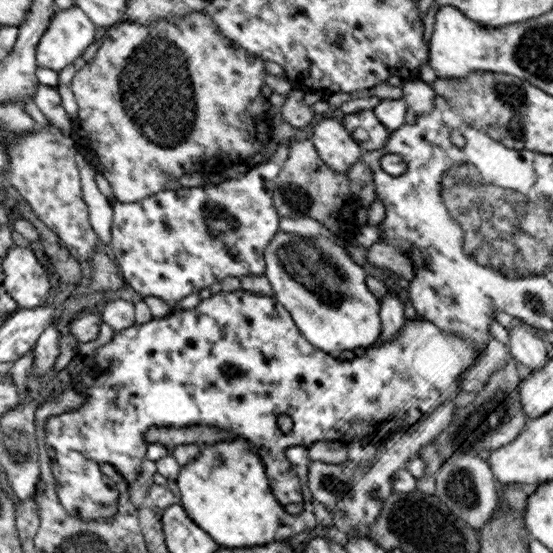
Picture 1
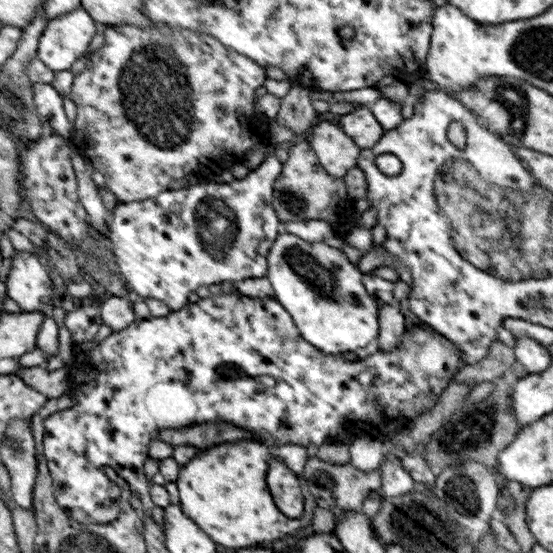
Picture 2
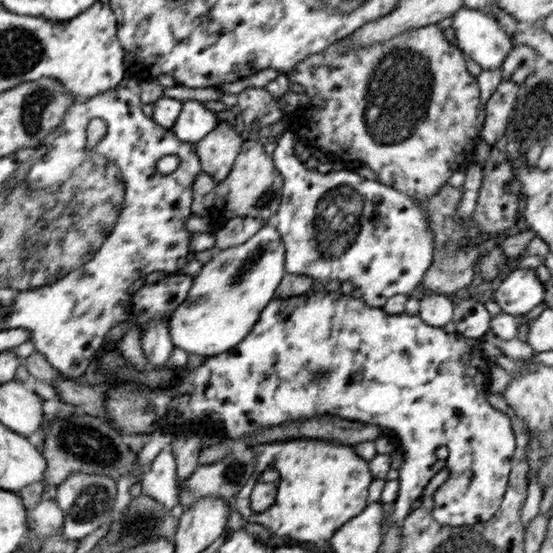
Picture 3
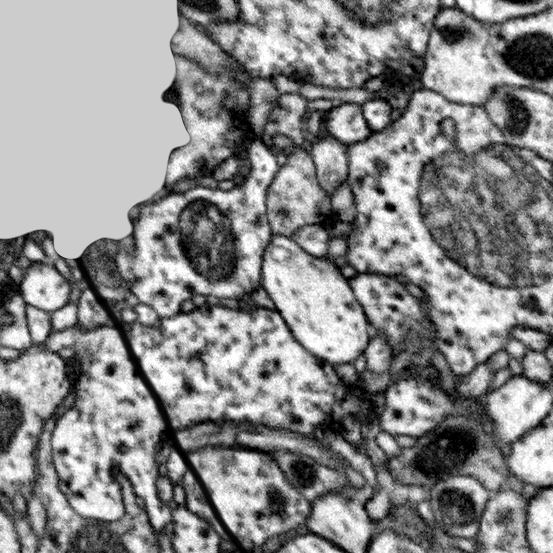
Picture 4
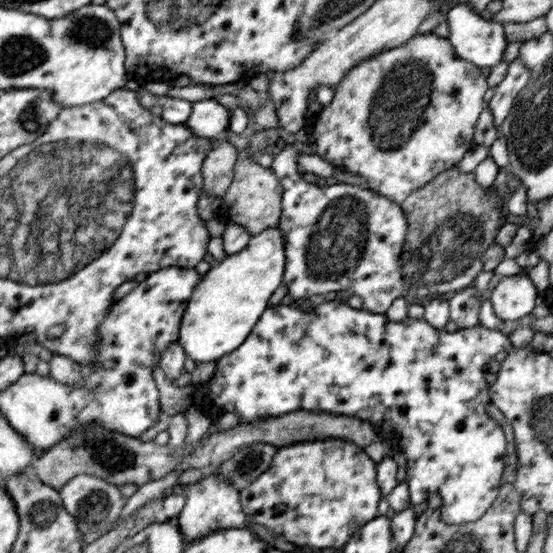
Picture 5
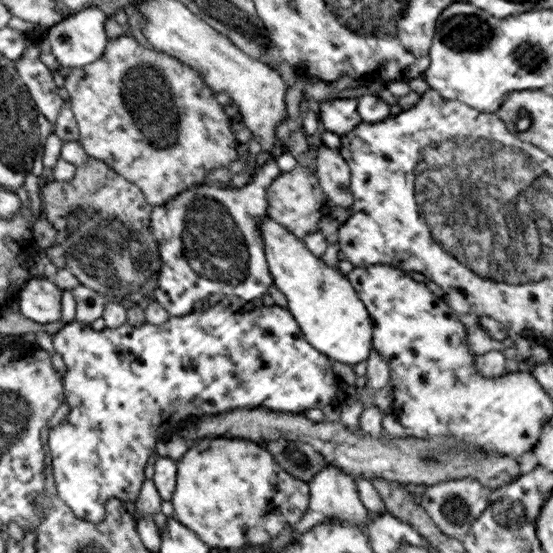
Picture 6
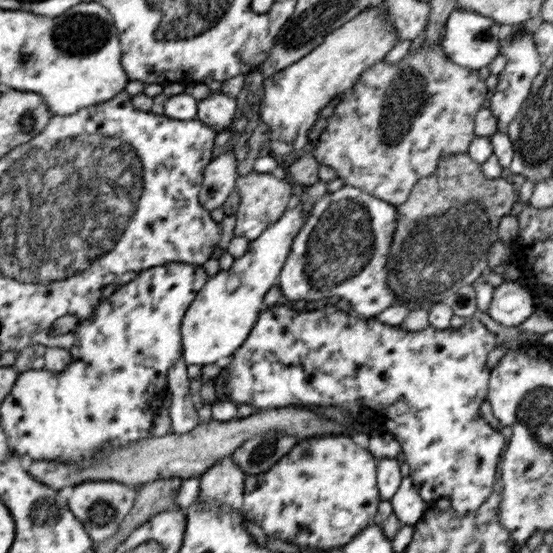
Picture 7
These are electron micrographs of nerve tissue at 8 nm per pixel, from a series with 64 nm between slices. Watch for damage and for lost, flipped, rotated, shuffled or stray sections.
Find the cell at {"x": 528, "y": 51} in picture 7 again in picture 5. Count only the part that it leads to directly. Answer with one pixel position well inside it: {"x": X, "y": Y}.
{"x": 517, "y": 76}

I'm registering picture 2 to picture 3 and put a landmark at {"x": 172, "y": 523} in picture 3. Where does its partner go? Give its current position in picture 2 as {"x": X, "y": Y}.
{"x": 382, "y": 522}

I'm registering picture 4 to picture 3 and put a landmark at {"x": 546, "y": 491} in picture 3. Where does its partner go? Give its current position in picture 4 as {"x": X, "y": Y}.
{"x": 17, "y": 484}

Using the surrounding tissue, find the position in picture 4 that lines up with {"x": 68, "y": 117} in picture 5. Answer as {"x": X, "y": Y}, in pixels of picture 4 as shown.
{"x": 481, "y": 119}

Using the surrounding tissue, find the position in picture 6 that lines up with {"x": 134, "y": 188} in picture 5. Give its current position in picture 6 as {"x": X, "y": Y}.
{"x": 418, "y": 188}

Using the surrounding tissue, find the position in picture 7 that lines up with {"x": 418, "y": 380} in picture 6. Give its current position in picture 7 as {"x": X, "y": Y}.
{"x": 134, "y": 380}

